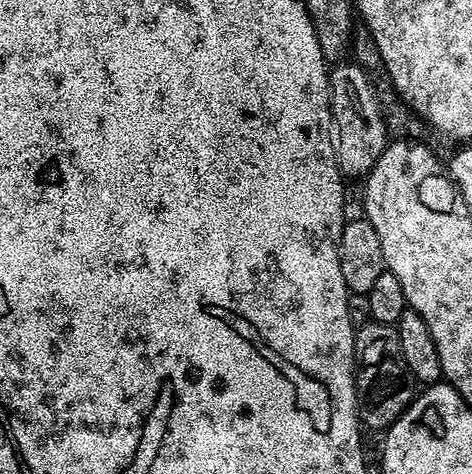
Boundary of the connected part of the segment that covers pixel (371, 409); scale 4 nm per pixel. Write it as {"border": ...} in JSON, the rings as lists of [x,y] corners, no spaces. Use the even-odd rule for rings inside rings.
{"border":[[[367,322],[355,331],[357,413],[360,422],[378,433],[384,432],[409,408],[419,391],[399,345],[399,333],[392,323]]]}

